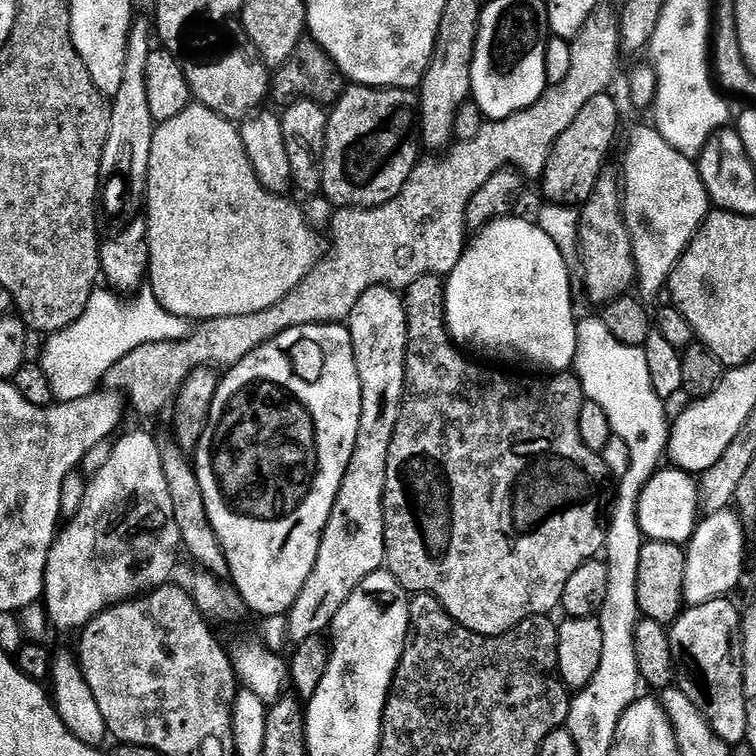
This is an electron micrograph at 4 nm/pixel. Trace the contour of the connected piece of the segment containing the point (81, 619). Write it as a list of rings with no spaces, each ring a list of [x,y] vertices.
[[[132,432],[113,443],[110,462],[87,481],[82,510],[78,510],[76,517],[67,521],[66,527],[57,535],[46,562],[42,602],[57,629],[83,629],[100,612],[113,608],[115,604],[123,604],[125,600],[135,600],[173,579],[176,551],[180,552],[182,547],[163,474],[161,449],[150,433]]]

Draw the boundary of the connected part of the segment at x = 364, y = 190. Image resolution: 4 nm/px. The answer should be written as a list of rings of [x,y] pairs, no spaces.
[[[345,87],[328,112],[324,156],[320,159],[322,196],[336,208],[381,208],[406,186],[421,159],[420,148],[415,91]]]

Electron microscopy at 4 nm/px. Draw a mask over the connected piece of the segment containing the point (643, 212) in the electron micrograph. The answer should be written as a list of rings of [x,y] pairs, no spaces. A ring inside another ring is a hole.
[[[651,123],[636,124],[628,132],[628,141],[624,144],[624,157],[620,160],[620,214],[628,231],[632,257],[636,263],[635,283],[650,298],[668,286],[672,271],[676,268],[680,255],[688,249],[688,243],[704,225],[710,211],[708,191],[700,177],[697,161],[691,156],[684,156]]]

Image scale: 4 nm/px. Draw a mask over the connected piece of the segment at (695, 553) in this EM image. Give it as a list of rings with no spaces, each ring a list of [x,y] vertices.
[[[732,510],[714,512],[705,515],[696,525],[696,533],[686,545],[686,568],[684,570],[684,603],[691,606],[694,604],[705,604],[711,600],[719,600],[727,597],[728,592],[736,588],[736,583],[741,583],[746,572],[746,541],[744,539],[744,528],[740,525],[737,513]]]

